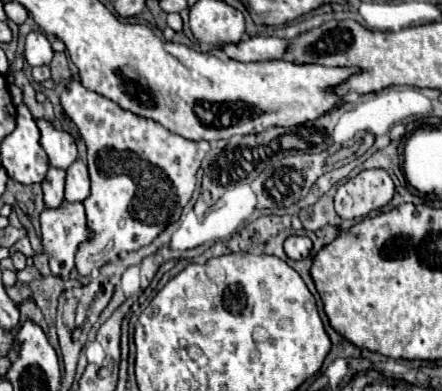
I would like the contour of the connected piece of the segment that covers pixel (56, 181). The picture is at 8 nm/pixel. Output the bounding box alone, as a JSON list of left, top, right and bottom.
[43,167,65,209]

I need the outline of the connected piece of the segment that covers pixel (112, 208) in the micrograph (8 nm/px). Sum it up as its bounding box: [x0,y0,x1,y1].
[61,79,211,275]

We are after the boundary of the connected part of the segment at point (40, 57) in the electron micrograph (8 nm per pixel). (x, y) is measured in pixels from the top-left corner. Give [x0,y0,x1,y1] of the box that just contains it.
[25,31,53,67]

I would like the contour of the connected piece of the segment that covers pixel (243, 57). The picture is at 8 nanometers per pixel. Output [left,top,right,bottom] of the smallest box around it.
[223,37,287,61]

